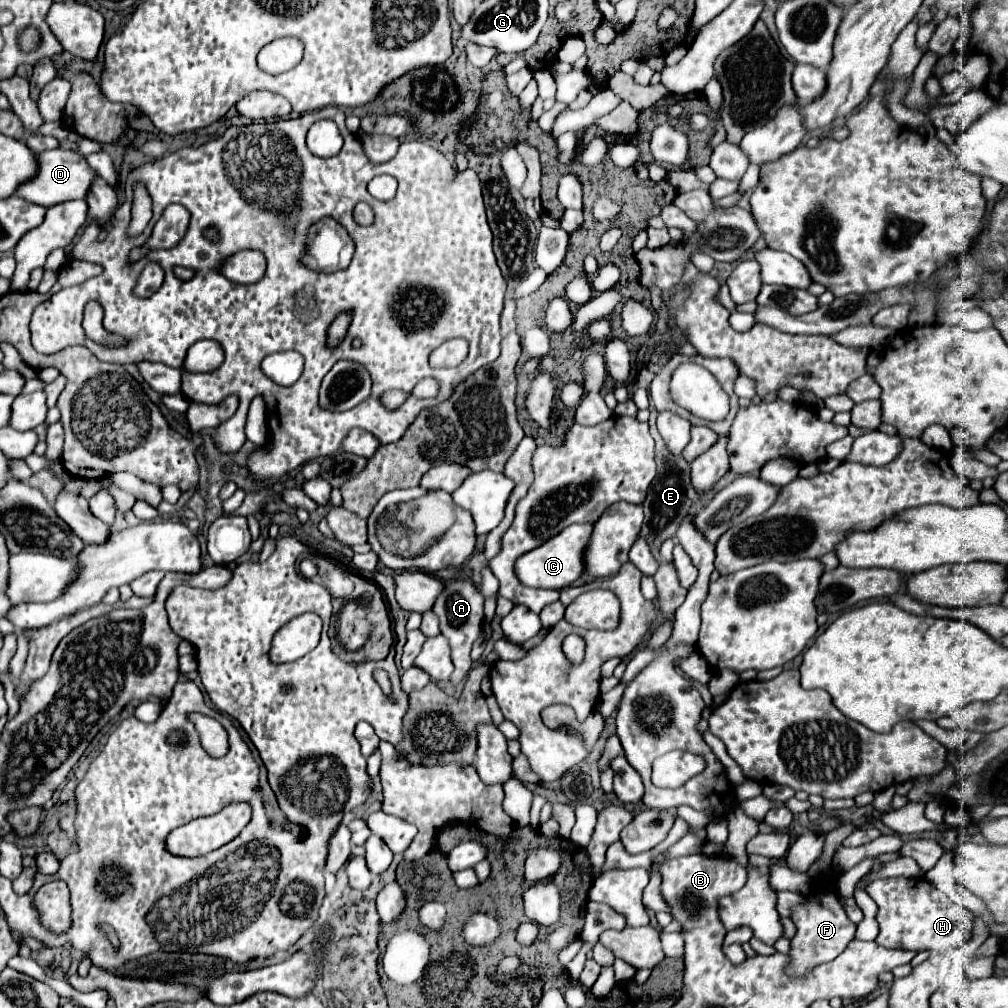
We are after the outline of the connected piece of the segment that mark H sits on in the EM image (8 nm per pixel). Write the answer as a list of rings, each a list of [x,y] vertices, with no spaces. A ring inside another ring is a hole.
[[[925,878],[875,880],[867,886],[867,894],[879,906],[877,912],[879,936],[875,942],[883,948],[943,952],[961,946],[971,938],[973,914],[959,904],[939,902],[937,892],[931,892],[931,884]]]

